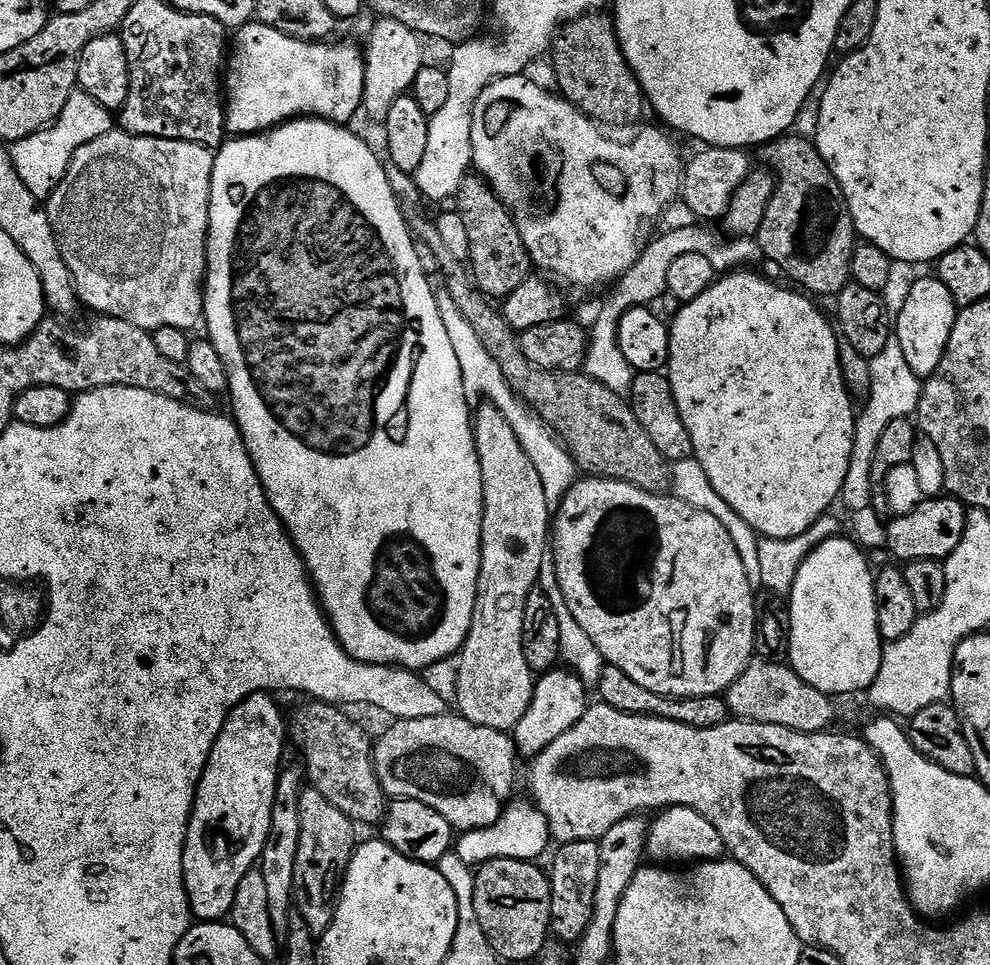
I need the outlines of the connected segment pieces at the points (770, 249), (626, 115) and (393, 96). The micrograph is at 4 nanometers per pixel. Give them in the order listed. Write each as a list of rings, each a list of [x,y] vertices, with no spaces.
[[[785,134],[778,140],[771,140],[762,148],[764,160],[768,163],[765,165],[776,173],[778,179],[774,198],[770,198],[766,206],[766,218],[762,218],[762,226],[758,233],[760,248],[764,252],[764,260],[768,262],[773,260],[793,280],[789,281],[797,289],[816,298],[821,298],[820,296],[835,298],[852,279],[850,262],[858,233],[846,198],[815,143],[811,139],[803,140],[800,136],[792,135]]]
[[[593,10],[587,16],[579,16],[563,25],[552,42],[550,57],[552,56],[552,68],[556,71],[555,87],[559,95],[569,100],[579,112],[585,112],[591,120],[609,126],[608,124],[620,124],[623,120],[638,119],[644,108],[646,112],[646,101],[638,78],[630,70],[622,54],[622,46],[616,37],[616,21],[611,15],[603,16],[604,14],[603,11]]]
[[[380,18],[375,21],[372,33],[368,36],[368,48],[364,58],[364,102],[363,115],[368,115],[376,122],[383,122],[390,114],[390,106],[398,102],[398,98],[409,95],[414,78],[418,78],[418,70],[426,66],[424,60],[424,44],[417,32],[402,26],[402,22]]]

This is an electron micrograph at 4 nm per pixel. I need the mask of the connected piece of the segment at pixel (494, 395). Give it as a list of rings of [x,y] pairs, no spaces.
[[[447,290],[436,292],[438,314],[442,314],[442,322],[446,326],[446,335],[454,345],[454,355],[458,357],[458,366],[462,366],[462,382],[469,397],[481,396],[481,401],[492,404],[502,410],[502,418],[510,422],[518,442],[522,442],[522,450],[526,450],[526,458],[534,462],[534,470],[538,470],[538,478],[542,478],[542,490],[546,490],[546,502],[549,506],[558,506],[562,498],[570,491],[578,479],[578,469],[575,460],[560,442],[560,437],[553,432],[536,412],[533,412],[519,396],[513,392],[510,382],[506,382],[506,374],[502,374],[502,366],[482,346],[482,338],[478,338],[478,330],[470,326],[462,310],[458,310],[457,303]]]

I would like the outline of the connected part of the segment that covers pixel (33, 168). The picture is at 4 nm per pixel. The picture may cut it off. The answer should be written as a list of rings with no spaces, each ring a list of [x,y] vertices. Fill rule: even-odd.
[[[74,91],[62,106],[62,114],[48,127],[30,134],[26,138],[15,141],[11,145],[10,151],[14,170],[18,170],[18,178],[26,182],[26,190],[34,194],[40,201],[47,201],[52,195],[52,191],[66,178],[66,170],[70,170],[70,162],[86,142],[94,142],[94,138],[102,138],[102,134],[113,131],[114,116],[107,112],[90,94],[82,91]]]

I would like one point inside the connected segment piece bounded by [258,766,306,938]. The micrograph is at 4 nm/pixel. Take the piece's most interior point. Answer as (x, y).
(276, 864)

